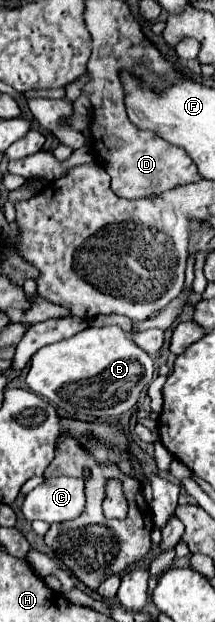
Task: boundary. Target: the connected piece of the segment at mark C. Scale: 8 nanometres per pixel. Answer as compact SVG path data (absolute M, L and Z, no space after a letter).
M50 477L30 491L22 505L28 523L40 519L46 523L62 523L74 519L84 509L84 481L74 477Z

